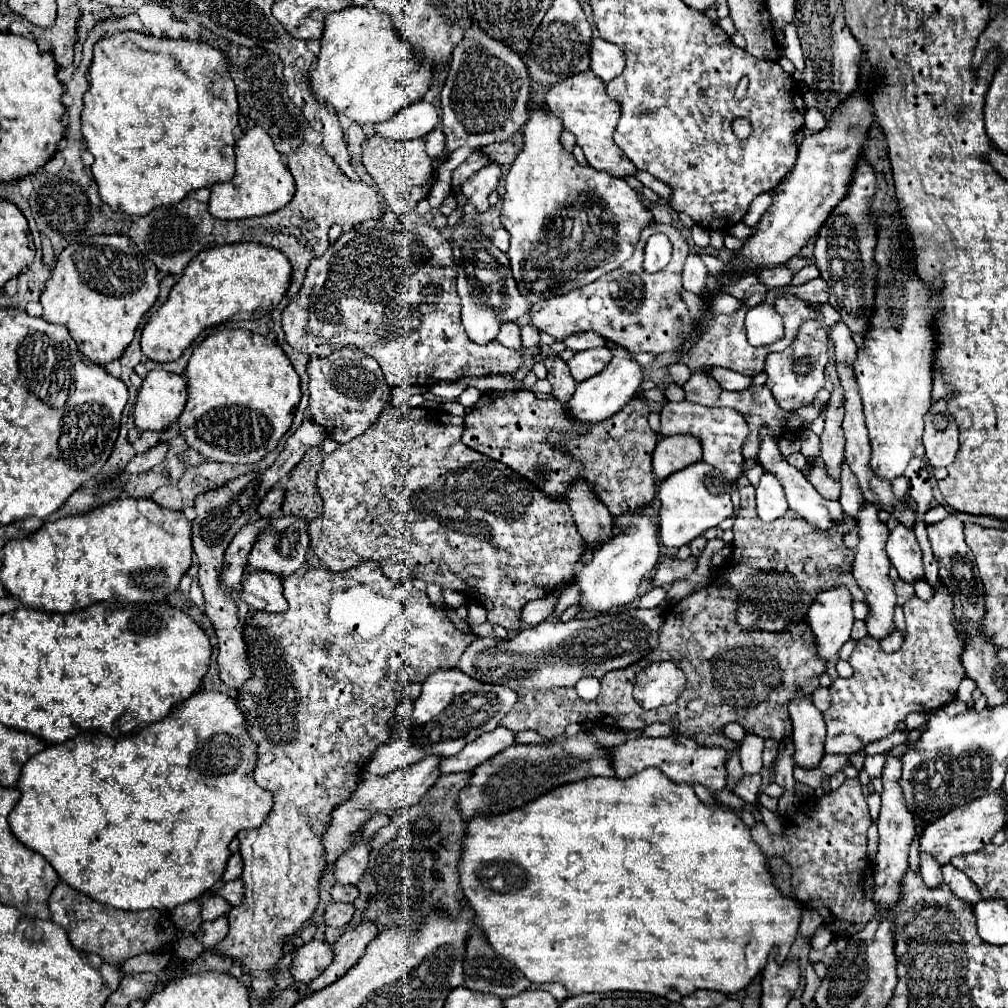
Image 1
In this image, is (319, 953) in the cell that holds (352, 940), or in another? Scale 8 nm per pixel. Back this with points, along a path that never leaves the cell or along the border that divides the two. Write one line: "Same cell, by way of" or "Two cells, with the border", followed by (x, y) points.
Two cells, with the border (307, 985), (315, 977), (321, 975), (333, 962), (334, 953), (332, 946)

